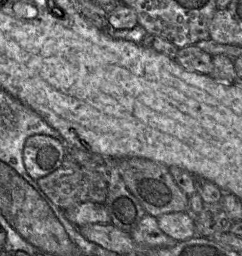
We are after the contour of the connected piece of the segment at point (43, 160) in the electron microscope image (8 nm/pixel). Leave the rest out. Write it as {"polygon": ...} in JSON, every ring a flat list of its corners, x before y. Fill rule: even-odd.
{"polygon":[[47,135,30,136,23,149,26,171,37,181,59,168,67,153,67,145,62,140]]}

